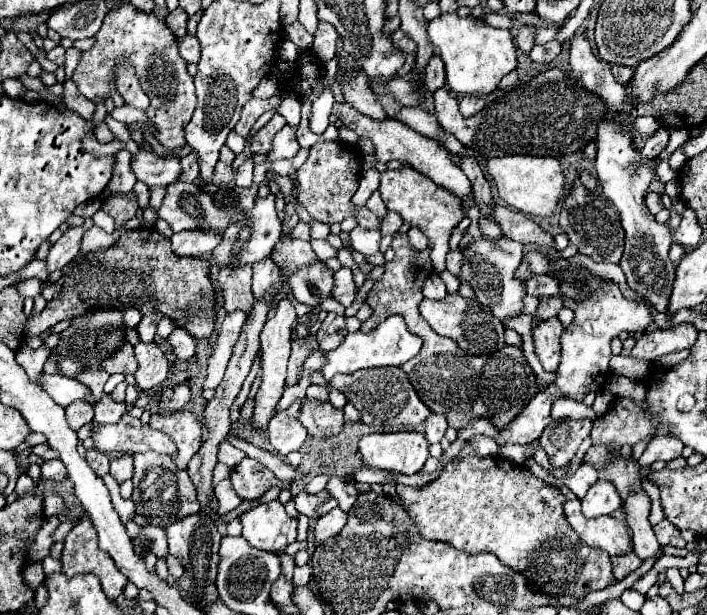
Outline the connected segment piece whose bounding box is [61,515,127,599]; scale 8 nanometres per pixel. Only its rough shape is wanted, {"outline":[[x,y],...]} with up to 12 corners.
{"outline":[[87,515],[69,531],[63,573],[97,575],[109,599],[127,583]]}

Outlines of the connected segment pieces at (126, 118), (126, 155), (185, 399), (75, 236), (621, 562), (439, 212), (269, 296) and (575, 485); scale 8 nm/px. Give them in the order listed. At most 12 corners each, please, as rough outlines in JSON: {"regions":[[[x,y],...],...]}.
{"regions":[[[129,105],[115,107],[113,119],[123,123],[141,121],[155,135],[155,127],[145,121],[145,111],[133,109]],[[127,149],[115,153],[107,189],[127,193],[137,181]],[[177,385],[171,401],[161,403],[167,411],[183,409],[191,399],[187,385]],[[71,227],[51,247],[47,269],[65,267],[81,249],[83,227]],[[633,553],[611,557],[613,577],[619,583],[641,567]],[[409,165],[383,171],[387,209],[427,235],[445,271],[461,201]],[[271,259],[253,265],[255,299],[275,305],[269,291],[281,279],[281,271]],[[581,463],[571,477],[561,479],[579,499],[595,481],[597,471]]]}

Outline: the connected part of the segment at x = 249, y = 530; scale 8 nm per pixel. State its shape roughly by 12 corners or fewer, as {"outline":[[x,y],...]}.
{"outline":[[279,501],[243,513],[243,537],[269,553],[297,539]]}

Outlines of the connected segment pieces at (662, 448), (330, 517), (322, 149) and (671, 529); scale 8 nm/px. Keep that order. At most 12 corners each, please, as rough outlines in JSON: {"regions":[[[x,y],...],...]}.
{"regions":[[[673,437],[651,439],[639,459],[649,467],[657,459],[681,455],[683,443]],[[335,507],[319,517],[315,525],[315,543],[339,535],[347,513]],[[319,141],[295,173],[297,201],[333,225],[355,217],[377,229],[381,219],[351,197],[361,151]],[[663,519],[655,527],[661,545],[685,547],[681,531]]]}

